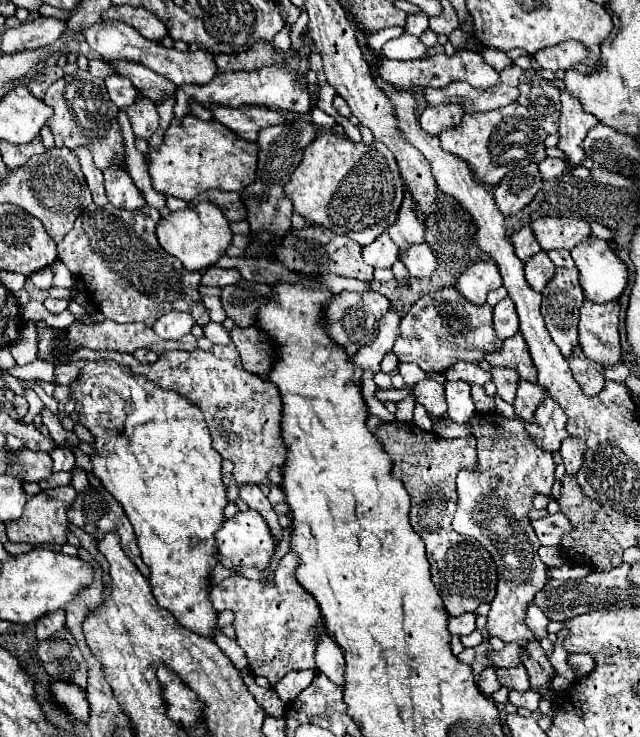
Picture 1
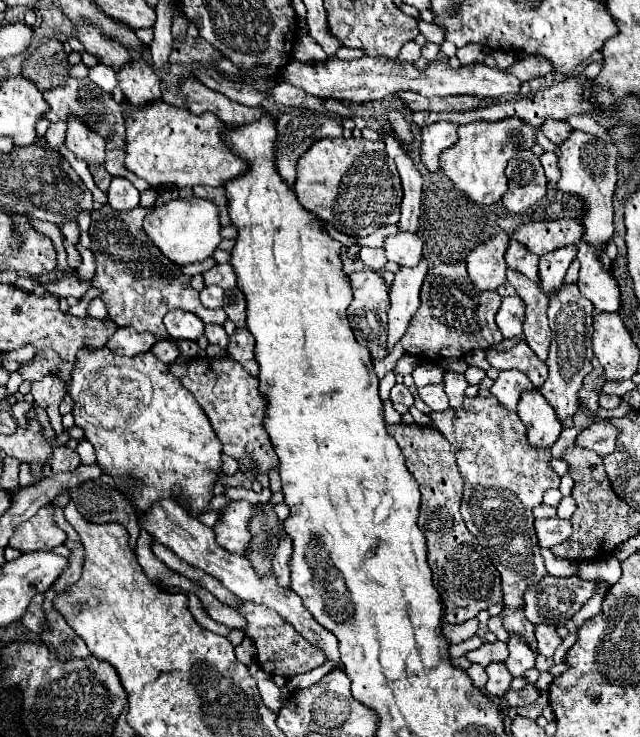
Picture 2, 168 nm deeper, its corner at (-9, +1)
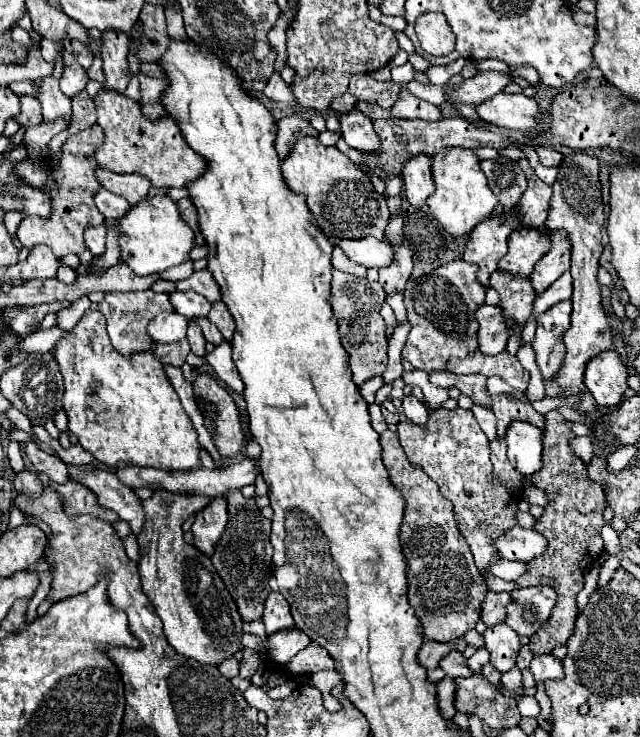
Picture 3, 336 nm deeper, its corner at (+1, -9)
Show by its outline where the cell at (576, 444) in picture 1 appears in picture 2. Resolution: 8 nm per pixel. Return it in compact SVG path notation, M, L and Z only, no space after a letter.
M598 421L580 433L576 437L576 443L578 447L586 447L590 451L596 451L600 457L606 457L608 453L614 451L616 437L618 437L616 427L612 427L608 421Z

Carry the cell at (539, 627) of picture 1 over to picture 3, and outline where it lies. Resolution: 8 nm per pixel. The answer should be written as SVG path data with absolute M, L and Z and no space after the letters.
M536 655L530 663L530 673L534 675L536 683L544 683L548 679L562 679L562 663L554 655Z

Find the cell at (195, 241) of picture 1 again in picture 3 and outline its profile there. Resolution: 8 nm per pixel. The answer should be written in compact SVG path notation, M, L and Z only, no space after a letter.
M168 195L144 197L140 203L130 207L124 217L120 217L118 229L120 229L118 243L122 249L122 261L136 275L162 273L174 265L180 265L188 261L188 253L194 247L194 233L180 219L178 207Z

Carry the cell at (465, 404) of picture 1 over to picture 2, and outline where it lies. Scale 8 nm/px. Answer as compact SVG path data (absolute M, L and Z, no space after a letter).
M446 371L444 375L444 391L450 399L450 407L452 409L460 409L462 407L462 399L464 399L464 391L468 387L468 381L462 373L454 373L454 371Z

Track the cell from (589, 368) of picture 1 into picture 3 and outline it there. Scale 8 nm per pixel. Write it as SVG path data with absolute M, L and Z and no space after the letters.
M554 409L544 415L546 419L546 431L544 431L544 449L542 449L542 469L532 477L532 483L542 489L550 503L546 505L544 513L536 519L534 531L544 535L548 539L548 547L544 555L532 559L526 563L526 573L518 577L514 583L518 587L528 587L528 585L540 585L540 579L548 577L554 579L556 583L552 589L558 593L556 599L556 609L552 609L552 615L536 635L530 635L530 651L532 655L542 655L542 653L552 653L552 649L566 645L568 637L574 631L576 623L576 595L584 585L584 569L592 565L592 559L598 557L604 551L600 529L606 523L604 521L604 507L606 507L606 497L604 491L598 483L588 479L588 469L586 465L572 453L568 447L568 441L574 437L572 431L568 429L564 417Z

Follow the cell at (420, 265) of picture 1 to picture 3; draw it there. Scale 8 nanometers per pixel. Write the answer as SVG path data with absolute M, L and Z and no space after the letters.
M374 237L364 239L334 239L334 245L348 255L348 259L364 265L364 267L386 267L392 261L392 247L386 241L378 241Z

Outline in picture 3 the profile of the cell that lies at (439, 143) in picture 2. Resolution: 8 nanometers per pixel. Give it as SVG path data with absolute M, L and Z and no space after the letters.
M418 155L412 157L404 163L404 197L410 203L410 207L420 209L424 207L426 199L432 195L434 191L434 181L432 181L432 173L430 173L430 155Z

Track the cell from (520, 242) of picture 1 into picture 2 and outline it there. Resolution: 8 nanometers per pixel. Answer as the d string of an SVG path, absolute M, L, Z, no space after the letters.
M510 241L510 247L506 251L506 263L512 269L522 271L532 281L538 281L538 257L526 249L526 245L518 245L518 241Z

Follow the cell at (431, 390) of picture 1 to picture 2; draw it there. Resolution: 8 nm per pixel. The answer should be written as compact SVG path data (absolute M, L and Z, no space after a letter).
M426 385L426 387L418 389L418 395L432 411L446 411L448 409L448 401L446 401L446 393L444 393L442 385Z

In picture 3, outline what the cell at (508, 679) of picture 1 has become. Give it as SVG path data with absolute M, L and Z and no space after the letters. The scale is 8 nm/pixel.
M506 623L496 627L488 627L484 631L484 647L490 653L490 663L500 671L510 671L516 665L516 655L520 649L520 641L516 631Z

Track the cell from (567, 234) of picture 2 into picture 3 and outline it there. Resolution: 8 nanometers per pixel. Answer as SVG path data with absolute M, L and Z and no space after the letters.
M514 229L508 237L508 253L500 259L498 271L528 277L532 267L550 251L550 239L532 229Z

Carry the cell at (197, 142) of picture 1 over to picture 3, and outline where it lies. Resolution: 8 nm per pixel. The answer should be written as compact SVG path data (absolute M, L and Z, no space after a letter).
M100 89L94 97L94 105L98 115L96 123L104 131L104 141L94 155L98 167L114 173L140 173L148 177L154 187L166 189L184 187L188 181L194 181L204 173L206 161L188 147L172 117L152 121L140 113L138 101L110 89Z

